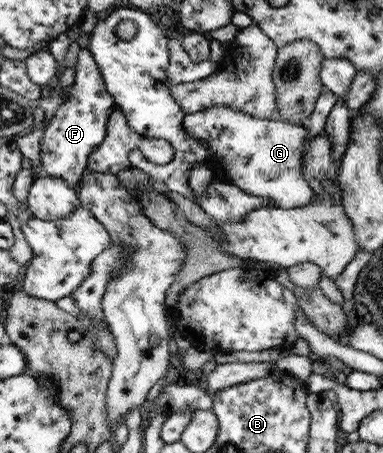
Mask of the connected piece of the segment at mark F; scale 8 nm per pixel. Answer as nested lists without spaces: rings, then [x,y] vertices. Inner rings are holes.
[[[88,47],[80,48],[75,65],[74,84],[68,88],[70,98],[58,107],[40,140],[40,161],[45,175],[64,178],[70,186],[82,179],[90,155],[102,144],[102,139],[106,137],[108,117],[114,109],[114,97],[106,89],[105,78]]]

